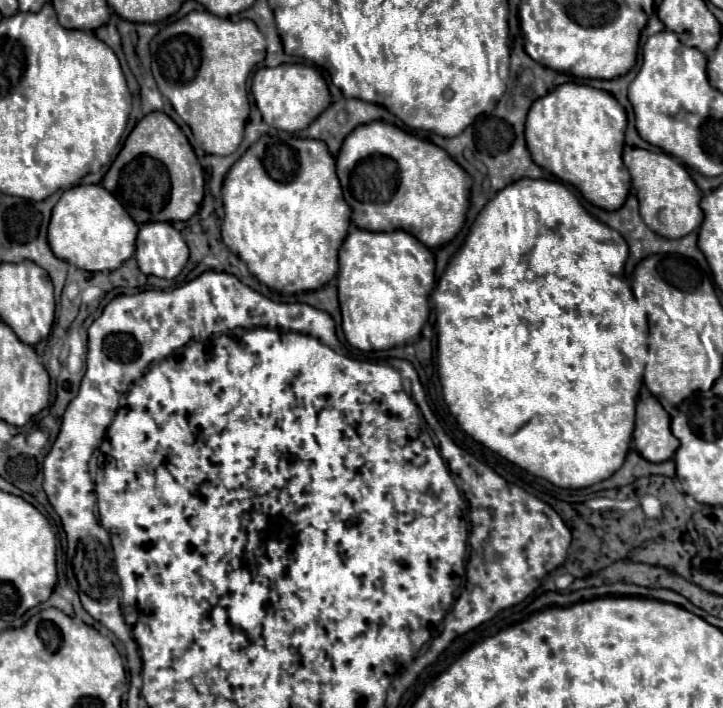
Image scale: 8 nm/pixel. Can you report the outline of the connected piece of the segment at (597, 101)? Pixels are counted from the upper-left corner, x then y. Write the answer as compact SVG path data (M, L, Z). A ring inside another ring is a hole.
M569 82L533 102L525 122L525 138L531 158L541 168L573 184L587 202L603 210L617 210L631 188L621 160L625 128L625 108L609 92Z

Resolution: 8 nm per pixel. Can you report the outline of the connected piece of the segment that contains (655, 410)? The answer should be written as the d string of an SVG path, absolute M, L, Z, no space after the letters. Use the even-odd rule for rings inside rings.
M643 392L637 402L633 442L637 452L649 462L671 460L679 448L679 440L675 440L669 428L669 414L649 392Z

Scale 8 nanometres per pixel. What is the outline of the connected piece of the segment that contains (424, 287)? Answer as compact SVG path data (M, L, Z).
M353 230L339 250L339 304L343 314L343 332L347 342L359 350L389 350L419 336L429 316L429 294L435 286L435 257L415 236L395 232Z

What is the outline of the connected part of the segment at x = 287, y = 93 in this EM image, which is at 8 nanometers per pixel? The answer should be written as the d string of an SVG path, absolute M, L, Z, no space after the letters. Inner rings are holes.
M281 64L277 68L261 68L253 76L251 92L263 120L269 126L285 132L307 128L331 104L331 94L325 78L307 64Z

